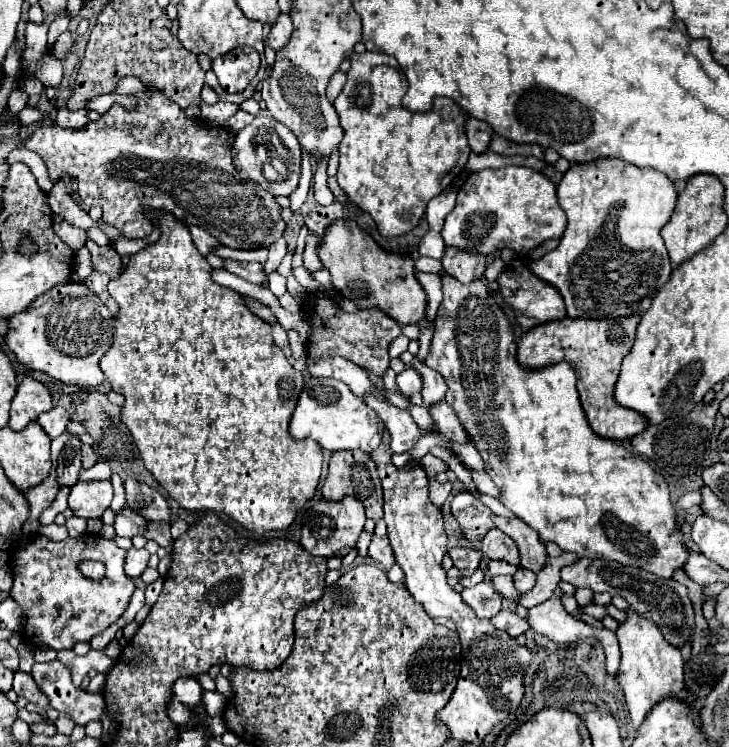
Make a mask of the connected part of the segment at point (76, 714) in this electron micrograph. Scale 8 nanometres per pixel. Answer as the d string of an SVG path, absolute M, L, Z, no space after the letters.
M59 660L47 664L33 664L31 676L39 690L47 696L49 706L57 712L65 712L73 718L75 724L85 726L91 720L99 720L105 704L97 702L97 696L91 692L69 692L73 686L69 668Z

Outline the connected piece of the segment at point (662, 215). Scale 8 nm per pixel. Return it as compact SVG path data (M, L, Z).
M601 158L591 164L573 164L557 188L559 204L567 214L567 230L559 246L547 252L541 260L529 260L529 270L557 288L567 306L569 318L629 318L643 314L659 288L663 288L673 272L667 248L661 238L661 228L669 222L675 202L677 186L665 174L655 170L641 170L613 158Z

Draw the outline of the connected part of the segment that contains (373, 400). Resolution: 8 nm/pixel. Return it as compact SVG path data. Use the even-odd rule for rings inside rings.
M363 394L361 398L367 406L371 406L379 414L385 428L389 430L393 452L401 454L401 452L407 452L409 448L415 446L415 442L419 440L421 434L419 434L419 426L415 424L415 420L411 418L409 412L403 412L403 410L395 408L387 400L381 400L373 394Z

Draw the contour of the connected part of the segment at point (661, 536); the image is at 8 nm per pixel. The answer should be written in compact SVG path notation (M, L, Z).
M449 274L441 276L441 280L443 302L425 364L445 378L449 388L445 402L455 410L461 426L479 450L485 470L499 488L501 504L537 530L543 544L555 542L561 550L573 552L579 558L613 560L621 566L643 568L659 578L673 578L673 572L685 566L689 548L679 530L663 476L641 456L637 458L627 452L619 442L593 434L575 388L577 376L567 362L543 370L525 370L519 366L513 328L481 280L473 280L469 288L457 284Z

